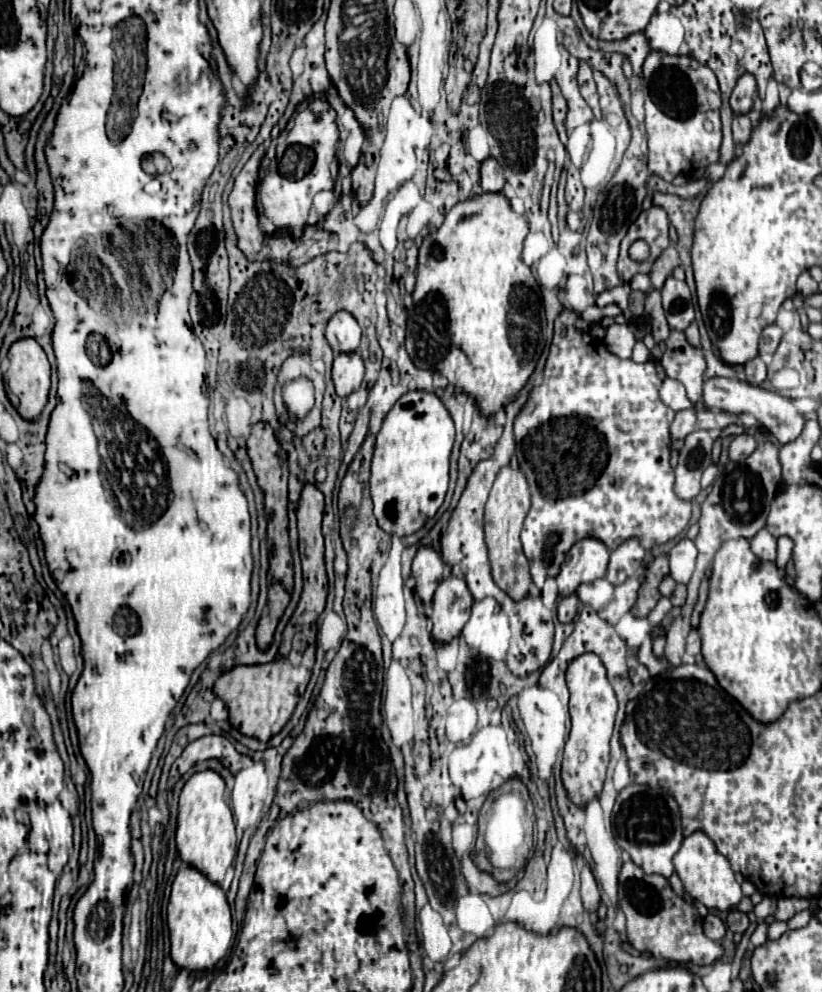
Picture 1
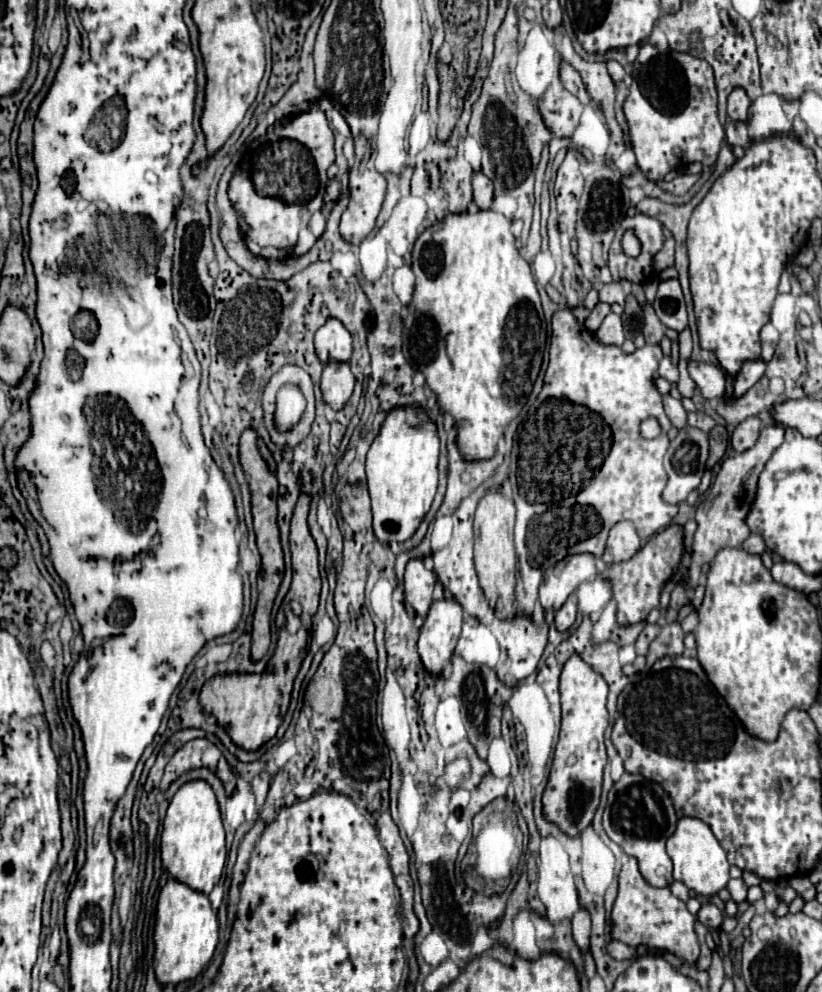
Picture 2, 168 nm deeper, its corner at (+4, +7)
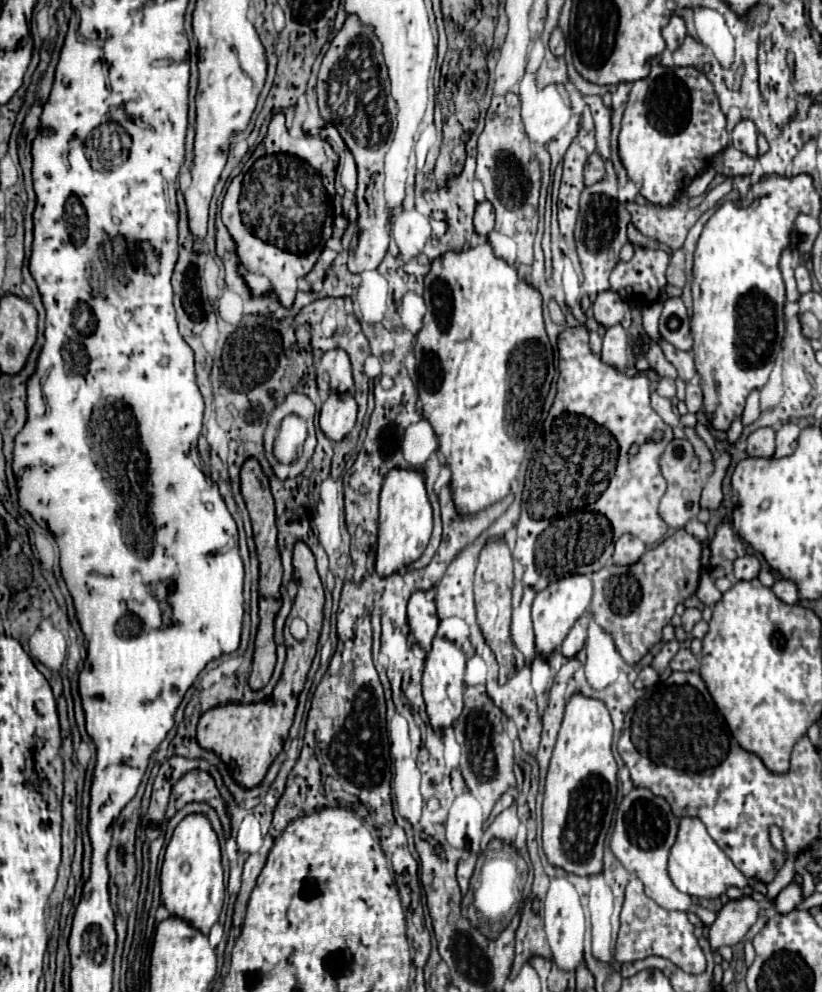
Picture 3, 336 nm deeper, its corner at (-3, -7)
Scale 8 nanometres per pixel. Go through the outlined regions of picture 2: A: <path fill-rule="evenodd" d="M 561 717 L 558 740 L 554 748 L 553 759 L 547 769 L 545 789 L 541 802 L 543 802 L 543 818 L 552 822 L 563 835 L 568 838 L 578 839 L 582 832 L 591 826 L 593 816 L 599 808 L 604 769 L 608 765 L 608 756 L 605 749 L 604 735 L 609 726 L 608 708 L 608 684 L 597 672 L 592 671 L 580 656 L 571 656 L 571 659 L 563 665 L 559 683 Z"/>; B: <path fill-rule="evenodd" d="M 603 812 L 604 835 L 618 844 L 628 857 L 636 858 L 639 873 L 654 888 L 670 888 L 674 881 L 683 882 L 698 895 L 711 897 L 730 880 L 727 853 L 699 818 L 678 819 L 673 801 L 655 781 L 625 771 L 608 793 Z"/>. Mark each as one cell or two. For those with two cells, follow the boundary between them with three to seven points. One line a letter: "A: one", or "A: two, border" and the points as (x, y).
A: one
B: two, border (678, 819), (675, 829), (665, 842), (665, 851), (671, 860), (671, 873), (674, 880)

